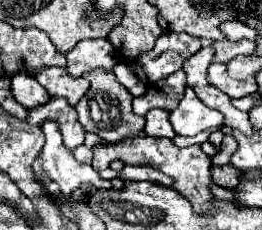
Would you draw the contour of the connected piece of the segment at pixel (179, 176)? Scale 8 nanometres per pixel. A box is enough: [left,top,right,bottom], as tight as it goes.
[93,137,211,213]

